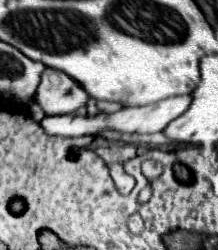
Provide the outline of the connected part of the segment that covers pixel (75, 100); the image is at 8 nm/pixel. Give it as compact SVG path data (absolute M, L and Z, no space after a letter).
M46 68L42 72L40 86L34 96L36 104L48 116L70 114L70 112L78 110L80 106L86 106L88 98L90 98L88 92L84 92L84 88L78 82L74 82L64 72L52 70L52 68Z

